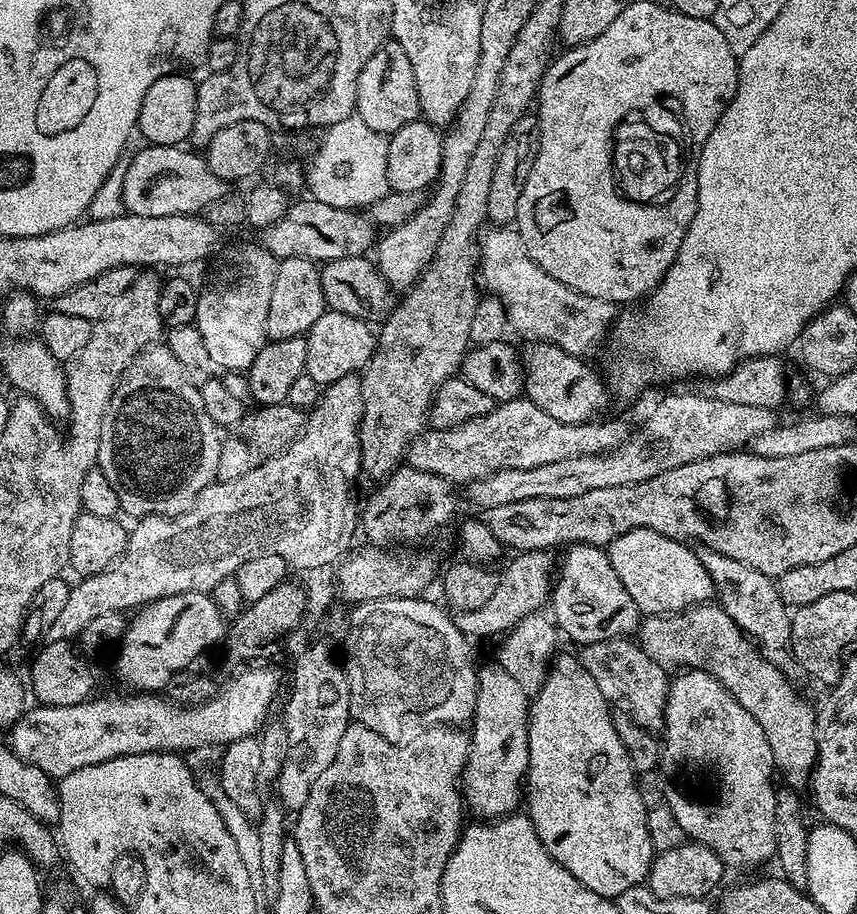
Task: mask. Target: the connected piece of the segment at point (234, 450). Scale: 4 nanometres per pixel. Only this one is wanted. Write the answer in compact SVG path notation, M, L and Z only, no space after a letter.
M286 402L283 404L265 404L245 411L244 417L236 425L234 434L223 441L218 454L218 470L216 480L233 480L274 458L284 449L289 448L304 430L306 416L303 411Z

